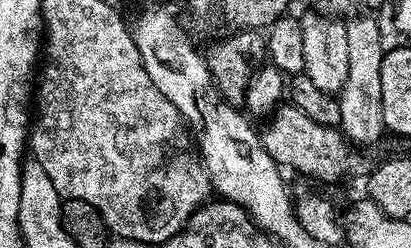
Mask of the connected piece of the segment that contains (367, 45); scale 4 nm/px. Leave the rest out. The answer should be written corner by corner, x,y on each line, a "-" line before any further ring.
354,16
345,26
347,31
347,83
339,94
339,115
342,133
354,146
373,145
381,136
386,136
383,119
383,79
379,71
383,67
387,42
381,38
376,16

